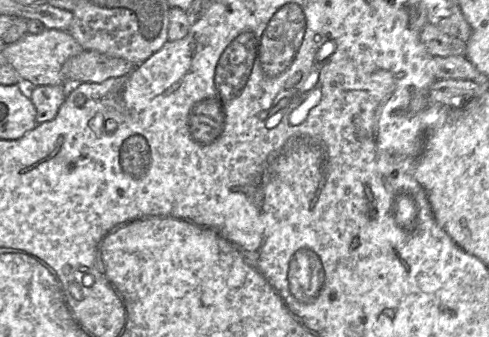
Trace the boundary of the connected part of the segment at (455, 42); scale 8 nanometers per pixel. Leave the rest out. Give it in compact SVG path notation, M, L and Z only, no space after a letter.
M427 23L421 29L420 40L433 56L465 56L466 53L466 42L443 33L432 23Z

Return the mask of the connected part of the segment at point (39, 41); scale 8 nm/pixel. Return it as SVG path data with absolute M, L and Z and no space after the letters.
M45 29L39 34L26 33L22 38L12 44L3 46L2 61L8 63L25 85L26 91L30 87L37 86L57 86L63 85L64 76L62 75L63 64L71 57L84 51L83 47L65 30Z

